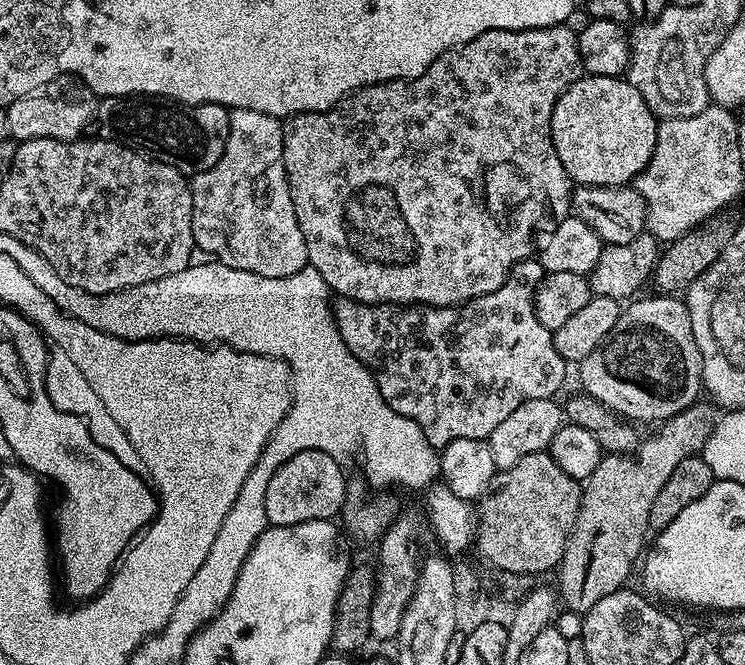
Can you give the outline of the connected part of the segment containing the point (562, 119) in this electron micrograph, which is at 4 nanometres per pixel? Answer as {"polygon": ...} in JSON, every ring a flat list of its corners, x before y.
{"polygon":[[583,75,556,100,550,130,558,162,576,186,631,185,654,154,658,118,626,78]]}

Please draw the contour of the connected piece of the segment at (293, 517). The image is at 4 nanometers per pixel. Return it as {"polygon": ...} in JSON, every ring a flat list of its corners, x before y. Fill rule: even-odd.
{"polygon":[[302,450,302,454,294,454,290,462,278,468,274,478,270,478,270,487,266,489,266,518,271,527,294,526,302,522,315,520,335,521,343,513,344,502,348,498,349,477,344,477,341,461,335,460,322,450]]}

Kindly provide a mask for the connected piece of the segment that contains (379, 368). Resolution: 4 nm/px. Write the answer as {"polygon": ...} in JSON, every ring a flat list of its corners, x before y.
{"polygon":[[529,258,519,260,513,266,512,275,509,276,506,282,502,282,502,286,498,286,498,290,494,290,490,294,482,294,478,298,468,300,465,304,458,304,454,308,363,304,357,300,340,298,332,304,332,316,336,320,338,334,342,334,342,342,346,342,346,346,350,346,350,354,354,354,354,358,358,358,358,362,362,362,371,370,382,398,386,398,388,405,398,414,418,422,418,426,422,430,422,434,426,434,426,442,430,442,430,446,443,450,445,446,458,438,474,438,475,440,487,441,488,436,494,434,495,428,507,416,514,414,514,410,518,410,518,406,522,406,522,402,551,400,557,395,555,392,563,386,566,361,562,358,562,354,558,354,558,350,554,346,553,329,542,326,542,322,538,322,538,314,534,310,534,302,532,301,532,293,542,282,545,274,544,267,540,265,539,259]]}

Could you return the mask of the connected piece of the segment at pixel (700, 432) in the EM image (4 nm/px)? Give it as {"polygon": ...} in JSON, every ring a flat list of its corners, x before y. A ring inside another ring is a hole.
{"polygon":[[697,402,663,421,657,427,660,429,631,454,601,455,598,466,594,466,587,480,583,481,578,518,558,569,558,600,567,611,588,612,594,602,606,598,606,594,614,594,629,583,632,563,636,555,638,560,646,548,644,535,650,532,650,506,654,506,658,490,666,486,666,478,674,474,678,462,703,453,704,443,710,438,718,416,712,413,713,405,708,404]]}

